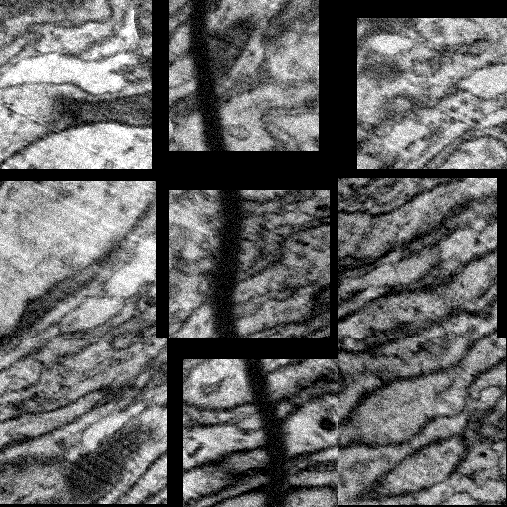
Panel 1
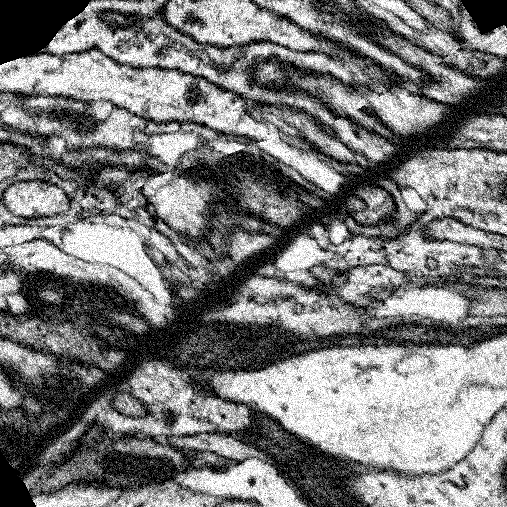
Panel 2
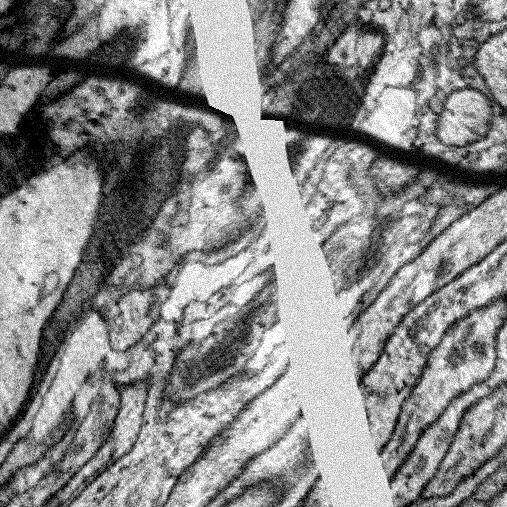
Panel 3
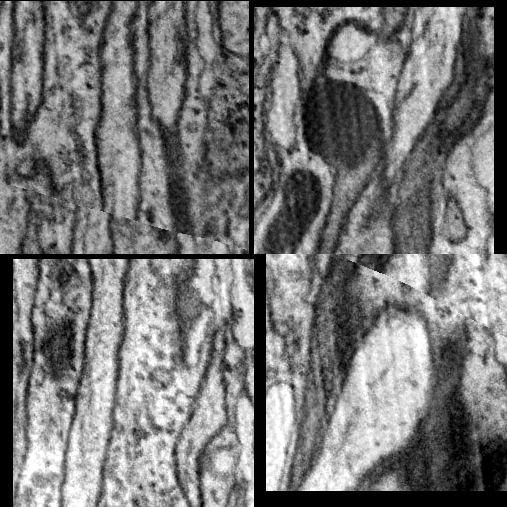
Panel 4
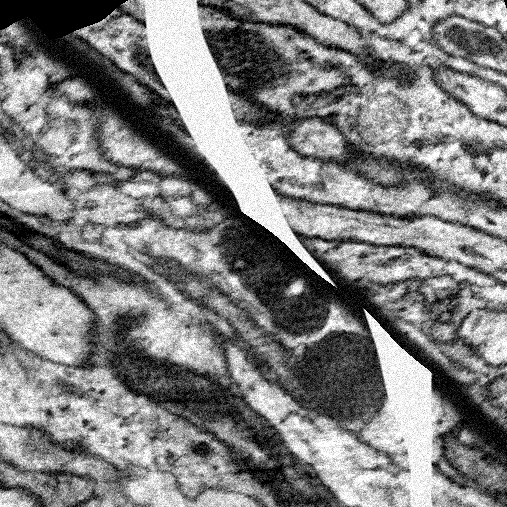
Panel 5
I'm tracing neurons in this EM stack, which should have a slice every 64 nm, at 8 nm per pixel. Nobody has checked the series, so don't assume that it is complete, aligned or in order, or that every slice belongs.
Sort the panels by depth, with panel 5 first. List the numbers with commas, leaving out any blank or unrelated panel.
5, 4, 3, 2, 1

